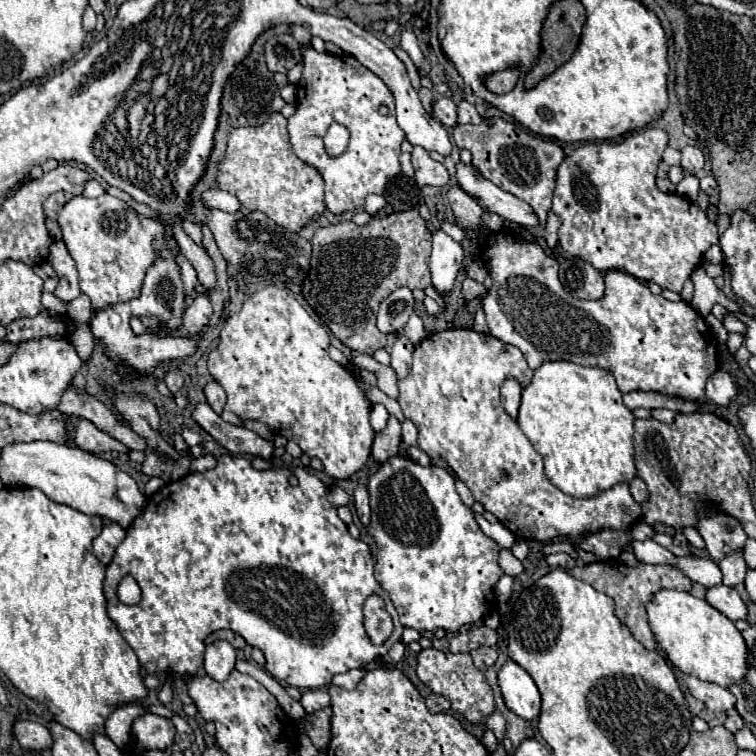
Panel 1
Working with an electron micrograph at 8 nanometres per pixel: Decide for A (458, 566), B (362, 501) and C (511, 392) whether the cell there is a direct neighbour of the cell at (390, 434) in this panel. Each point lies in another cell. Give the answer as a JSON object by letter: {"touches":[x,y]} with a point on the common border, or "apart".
{"A":{"touches":[388,459]},"B":"apart","C":"apart"}

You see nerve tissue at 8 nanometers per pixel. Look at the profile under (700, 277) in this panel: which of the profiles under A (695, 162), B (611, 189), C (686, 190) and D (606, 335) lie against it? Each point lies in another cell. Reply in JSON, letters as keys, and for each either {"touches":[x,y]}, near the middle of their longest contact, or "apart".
{"A":"apart","B":{"touches":[693,270]},"C":"apart","D":{"touches":[696,310]}}

